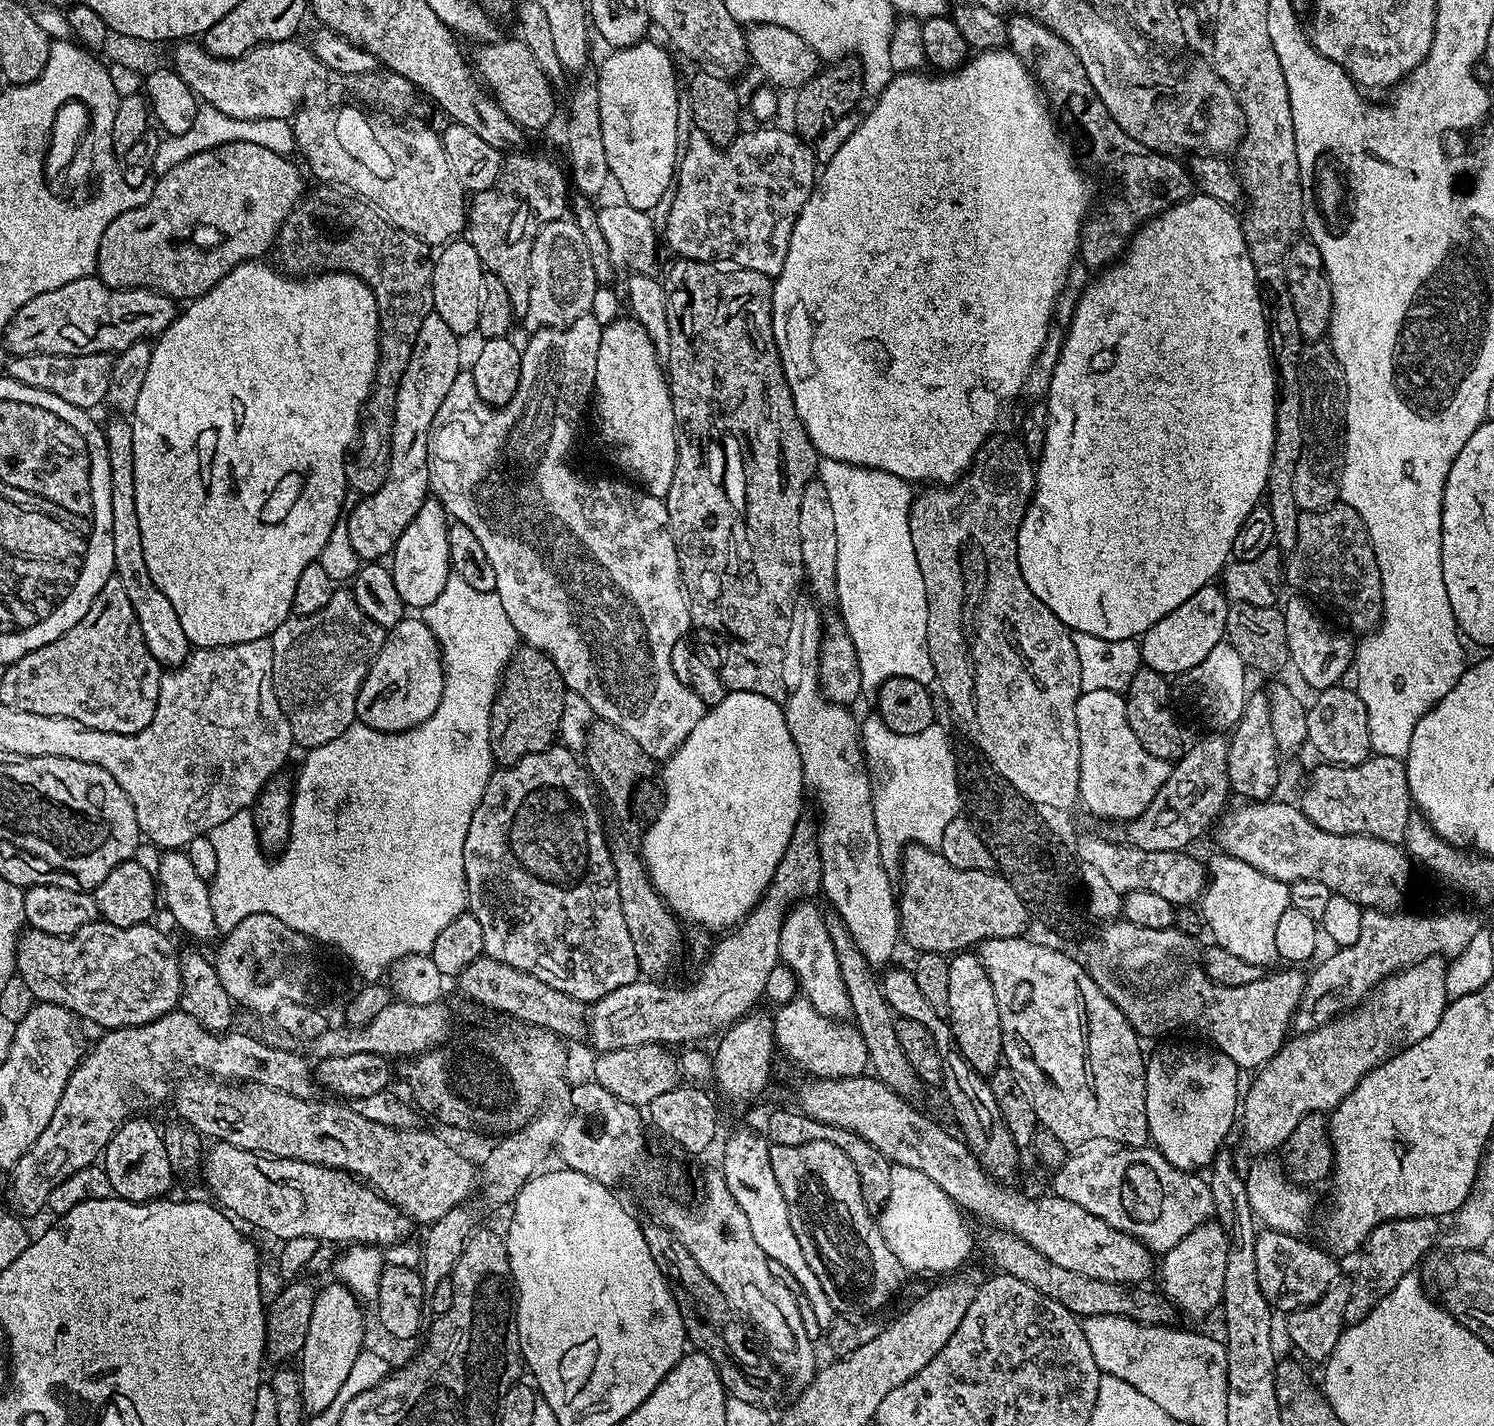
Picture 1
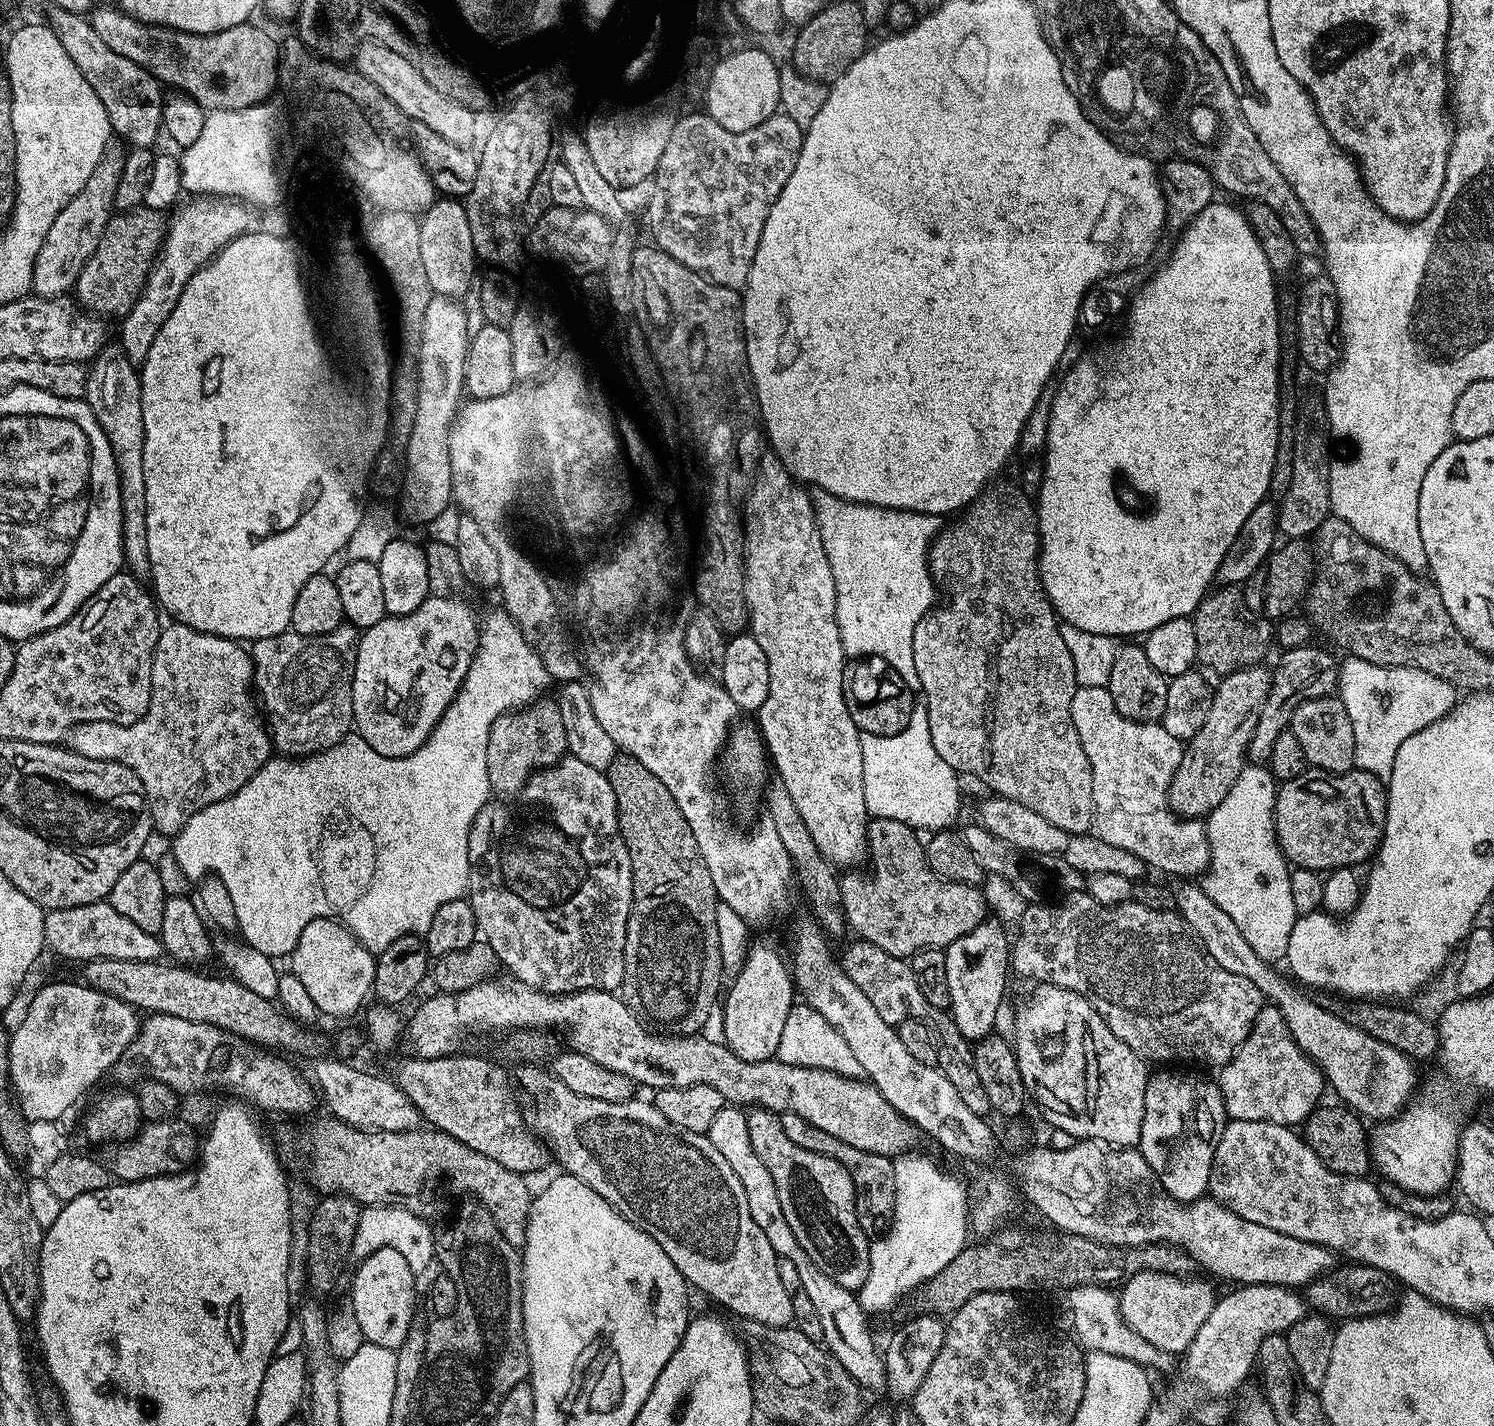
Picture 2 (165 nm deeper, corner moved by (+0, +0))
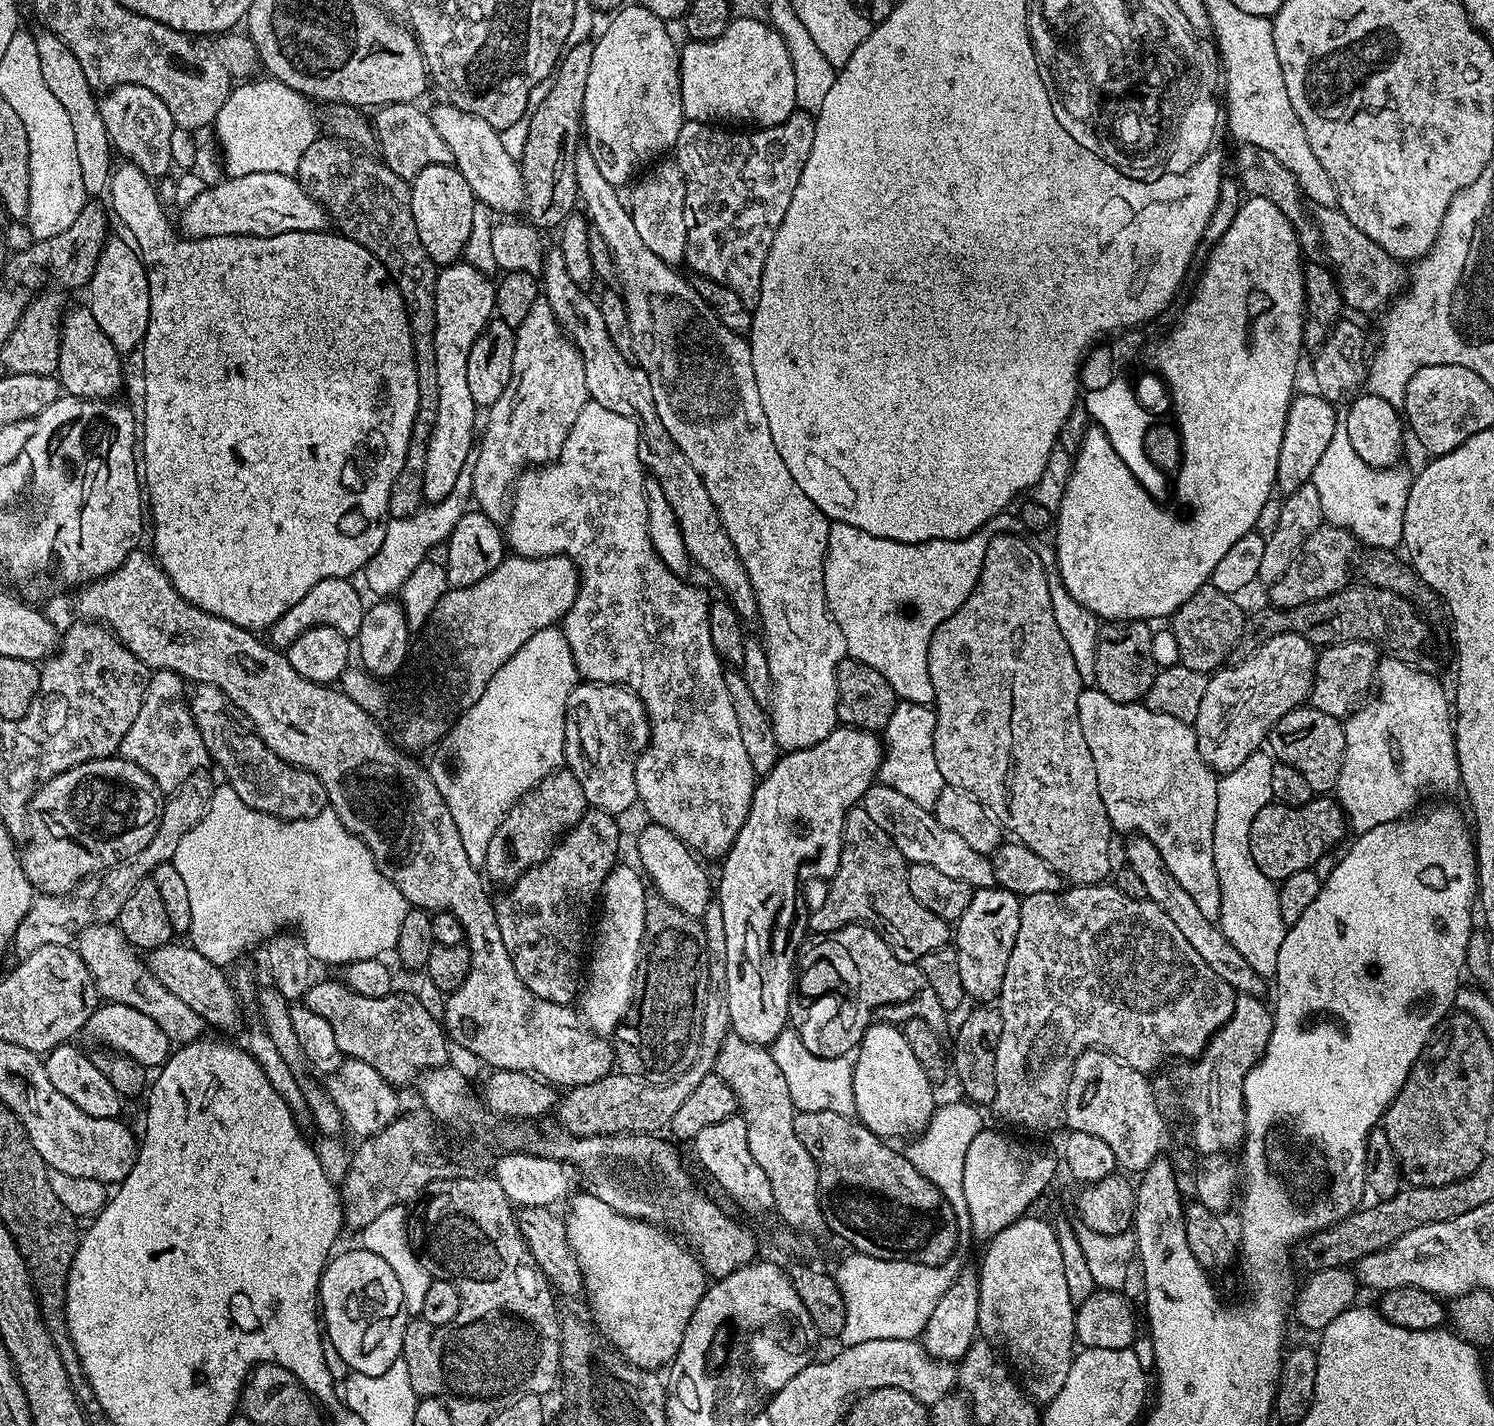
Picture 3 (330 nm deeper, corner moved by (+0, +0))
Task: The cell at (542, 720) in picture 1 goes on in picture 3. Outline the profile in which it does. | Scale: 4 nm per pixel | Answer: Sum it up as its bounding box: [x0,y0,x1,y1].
[487,770,585,876]

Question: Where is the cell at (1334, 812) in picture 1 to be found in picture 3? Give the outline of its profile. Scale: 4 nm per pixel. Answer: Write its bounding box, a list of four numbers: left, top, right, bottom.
[1250,798,1344,882]

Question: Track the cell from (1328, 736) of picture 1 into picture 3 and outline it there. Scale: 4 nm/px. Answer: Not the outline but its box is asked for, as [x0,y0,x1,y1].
[1267,706,1344,794]

